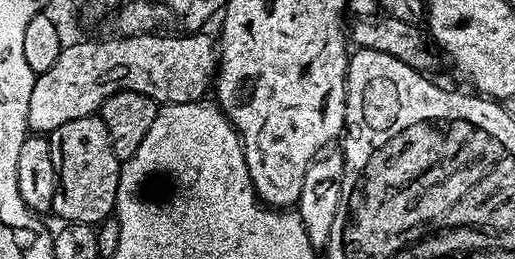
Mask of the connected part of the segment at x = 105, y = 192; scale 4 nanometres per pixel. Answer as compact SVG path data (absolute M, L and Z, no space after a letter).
M101 115L76 118L73 122L64 122L48 139L52 146L52 162L58 175L58 189L54 195L53 215L59 216L59 221L68 224L93 224L95 226L104 220L111 219L118 202L118 183L120 182L120 163L109 138L108 127L102 121Z

